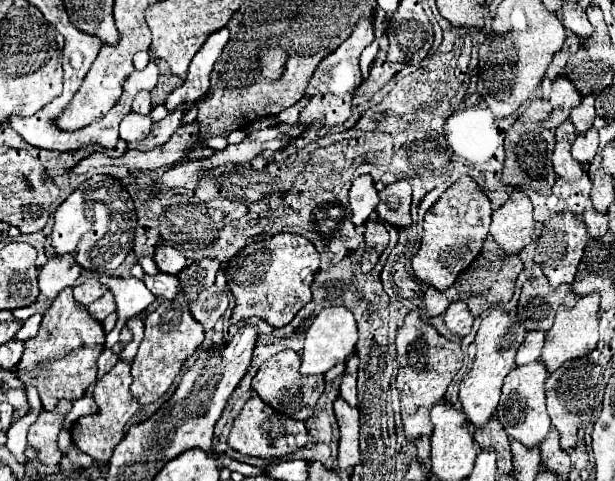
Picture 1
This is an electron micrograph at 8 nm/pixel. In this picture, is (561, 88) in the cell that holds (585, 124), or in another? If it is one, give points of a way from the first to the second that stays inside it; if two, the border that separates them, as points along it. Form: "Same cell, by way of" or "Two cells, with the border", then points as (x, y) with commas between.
Two cells, with the border (569, 118), (570, 111), (576, 105), (579, 105), (580, 101), (582, 100), (582, 97), (585, 96)

